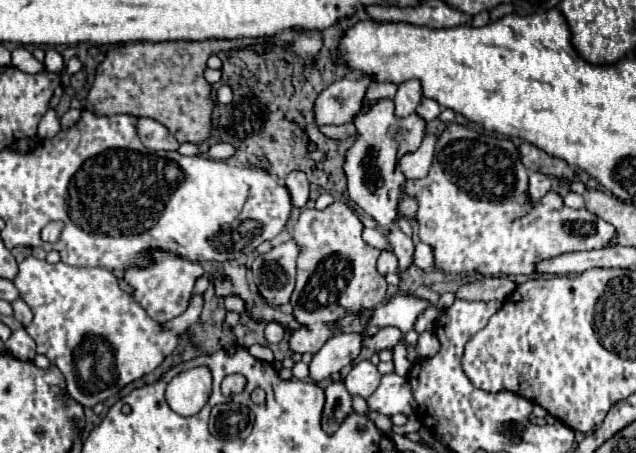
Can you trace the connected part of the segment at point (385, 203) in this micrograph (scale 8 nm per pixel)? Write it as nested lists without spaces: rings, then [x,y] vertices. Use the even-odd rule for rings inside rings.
[[[381,99],[373,107],[363,109],[363,113],[355,121],[357,141],[347,151],[347,157],[345,157],[349,197],[379,223],[385,235],[395,227],[393,219],[397,215],[401,185],[405,181],[405,175],[399,171],[399,165],[397,165],[399,157],[415,151],[421,145],[421,139],[425,135],[425,121],[421,117],[409,115],[405,119],[399,119],[395,117],[393,111],[395,111],[395,105],[389,99]]]

